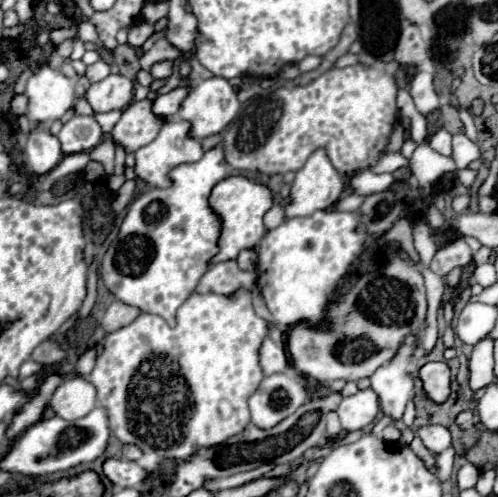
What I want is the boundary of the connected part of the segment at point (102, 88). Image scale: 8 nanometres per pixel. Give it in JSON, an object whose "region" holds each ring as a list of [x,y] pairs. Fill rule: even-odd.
{"region":[[[108,75],[104,81],[94,83],[86,91],[86,99],[94,111],[122,109],[132,101],[132,81],[124,75]]]}

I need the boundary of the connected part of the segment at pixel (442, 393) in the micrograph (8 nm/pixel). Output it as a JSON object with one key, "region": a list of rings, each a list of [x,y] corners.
{"region":[[[430,361],[422,365],[416,379],[420,379],[424,393],[432,403],[440,405],[450,397],[450,367],[444,361]]]}

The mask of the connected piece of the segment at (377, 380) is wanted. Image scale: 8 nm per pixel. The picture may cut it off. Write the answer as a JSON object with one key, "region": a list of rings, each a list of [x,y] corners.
{"region":[[[408,337],[396,357],[388,363],[382,365],[374,375],[372,375],[372,389],[376,391],[380,399],[382,411],[392,417],[394,421],[402,419],[404,407],[412,395],[414,389],[414,351],[416,351],[418,341],[414,337]]]}

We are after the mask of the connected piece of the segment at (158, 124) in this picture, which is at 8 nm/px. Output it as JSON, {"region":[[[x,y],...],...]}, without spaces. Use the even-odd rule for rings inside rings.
{"region":[[[142,99],[142,101],[132,101],[120,121],[114,125],[110,137],[114,143],[124,145],[126,151],[136,151],[142,145],[148,145],[158,131],[162,129],[162,125],[168,119],[158,117],[152,111],[152,101],[150,99]]]}

